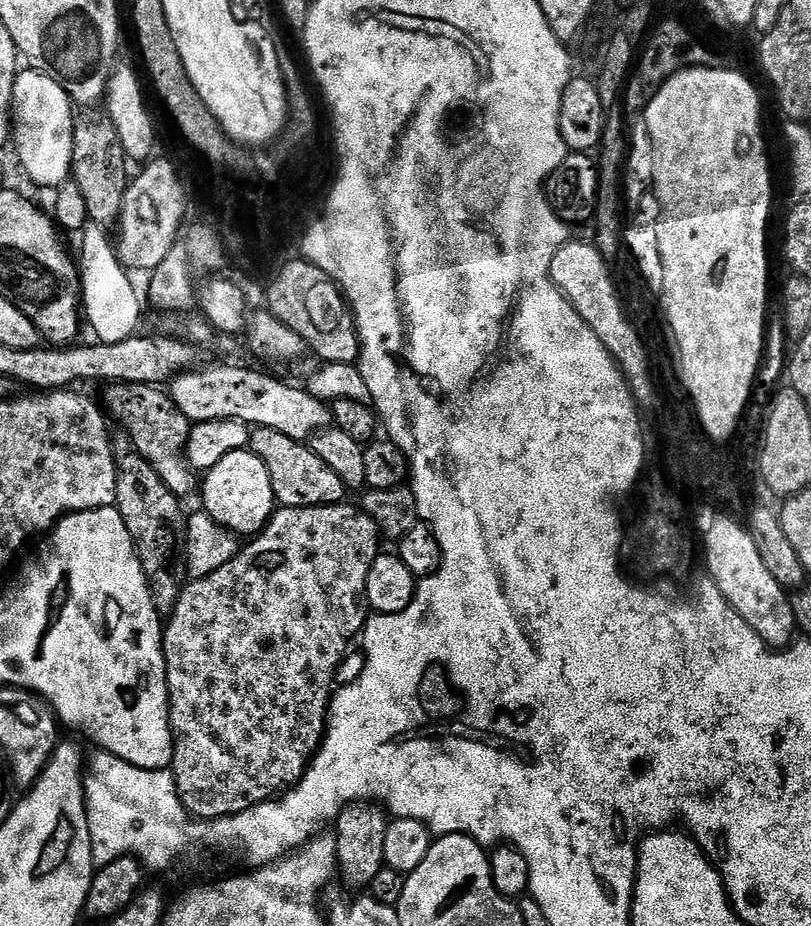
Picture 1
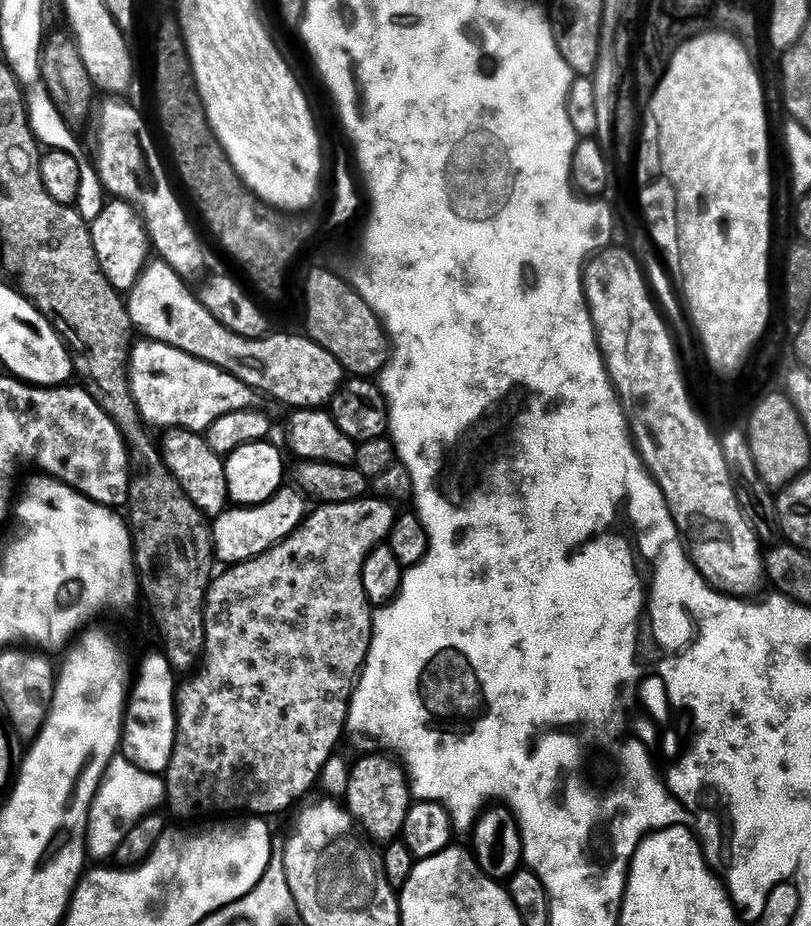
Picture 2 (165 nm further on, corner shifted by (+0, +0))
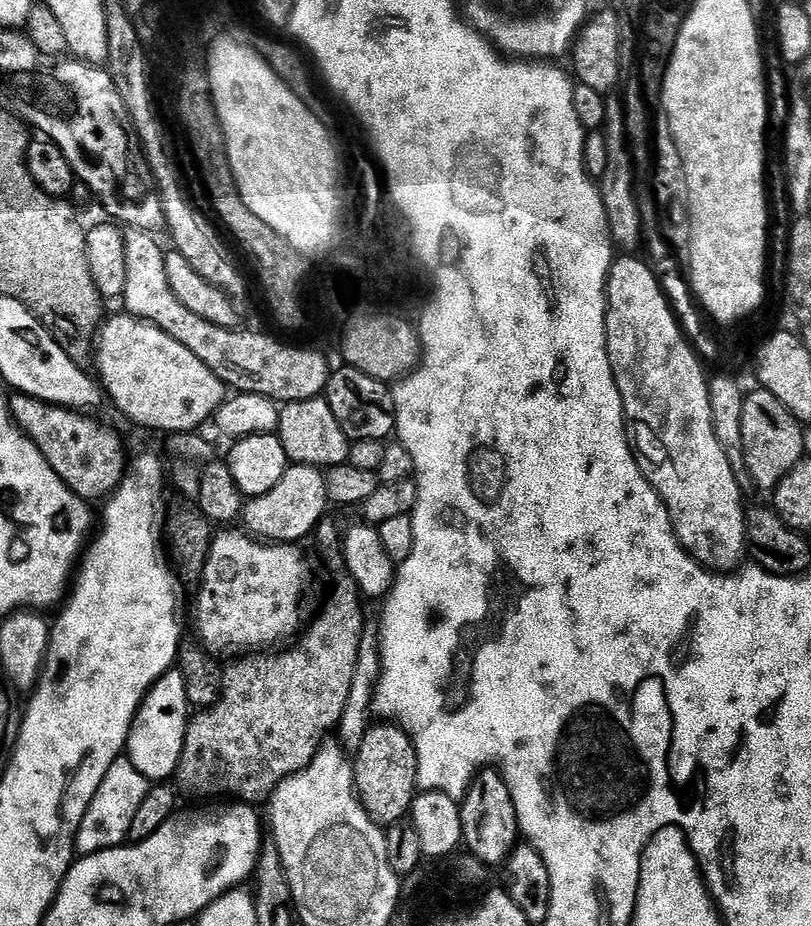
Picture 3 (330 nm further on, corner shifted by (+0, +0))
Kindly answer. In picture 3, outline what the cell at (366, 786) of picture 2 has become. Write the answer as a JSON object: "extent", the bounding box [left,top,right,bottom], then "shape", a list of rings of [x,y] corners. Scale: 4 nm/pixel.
{"extent":[354,722,418,826],"shape":[[[392,722],[376,723],[369,727],[362,746],[354,753],[356,795],[375,824],[391,826],[401,823],[412,811],[412,802],[418,795],[418,758],[412,737],[403,728]]]}

